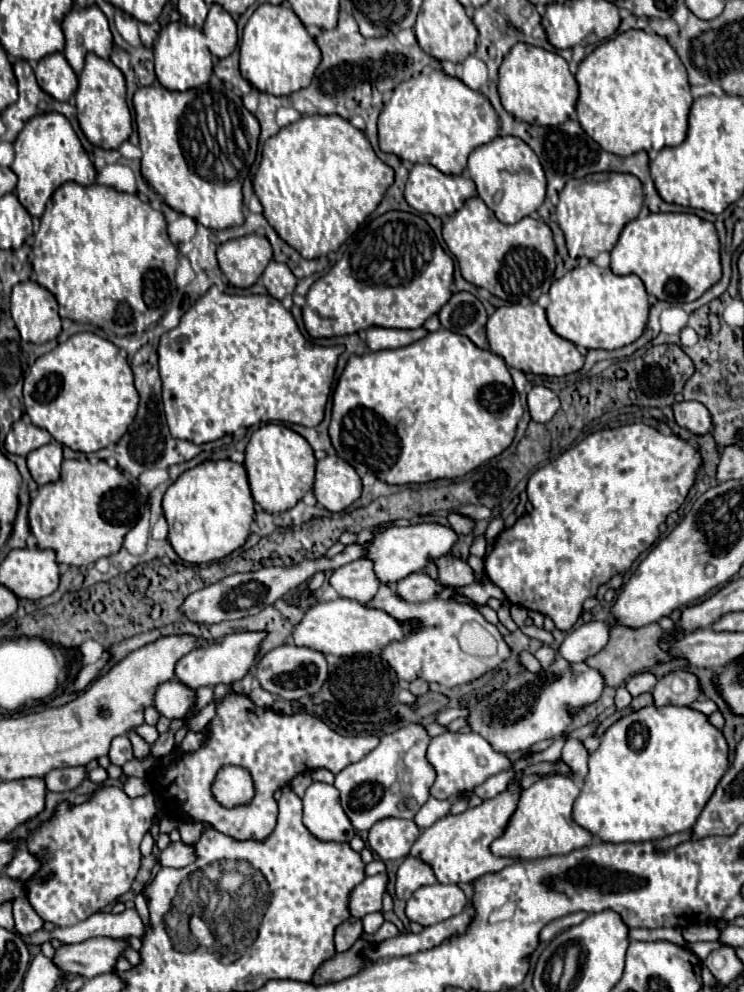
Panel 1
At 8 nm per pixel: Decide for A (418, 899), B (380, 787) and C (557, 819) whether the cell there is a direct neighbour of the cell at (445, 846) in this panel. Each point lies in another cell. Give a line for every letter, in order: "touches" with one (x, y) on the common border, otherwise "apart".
A: touches (447, 883)
B: apart
C: touches (502, 832)

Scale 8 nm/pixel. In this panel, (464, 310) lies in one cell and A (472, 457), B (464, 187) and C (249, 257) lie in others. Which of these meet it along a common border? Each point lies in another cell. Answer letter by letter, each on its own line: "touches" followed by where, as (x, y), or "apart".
A: touches (466, 337)
B: apart
C: apart

